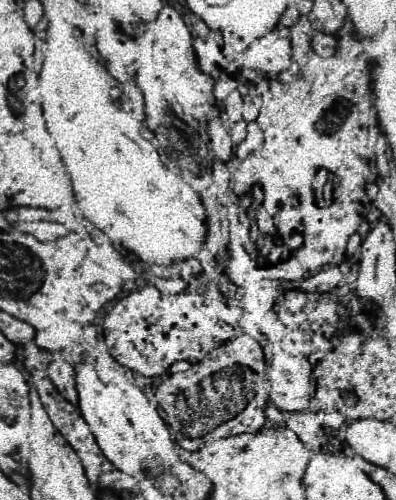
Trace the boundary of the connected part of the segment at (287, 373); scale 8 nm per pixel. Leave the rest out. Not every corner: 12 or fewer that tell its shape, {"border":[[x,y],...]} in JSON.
{"border":[[274,355],[268,397],[280,411],[308,411],[316,384],[307,359]]}

